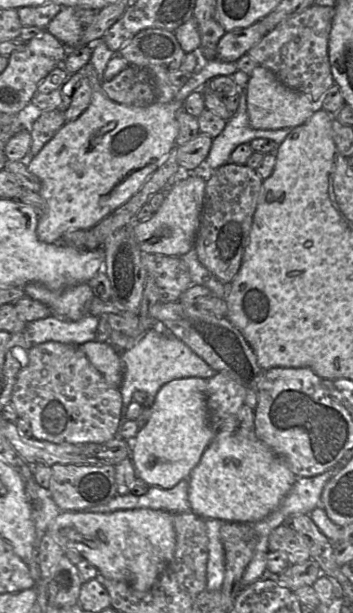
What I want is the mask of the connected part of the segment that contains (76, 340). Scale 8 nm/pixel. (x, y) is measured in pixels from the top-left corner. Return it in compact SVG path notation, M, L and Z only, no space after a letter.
M86 315L77 321L59 320L49 316L28 323L23 332L27 334L31 345L48 341L81 345L96 341L98 322L99 318L94 315Z

